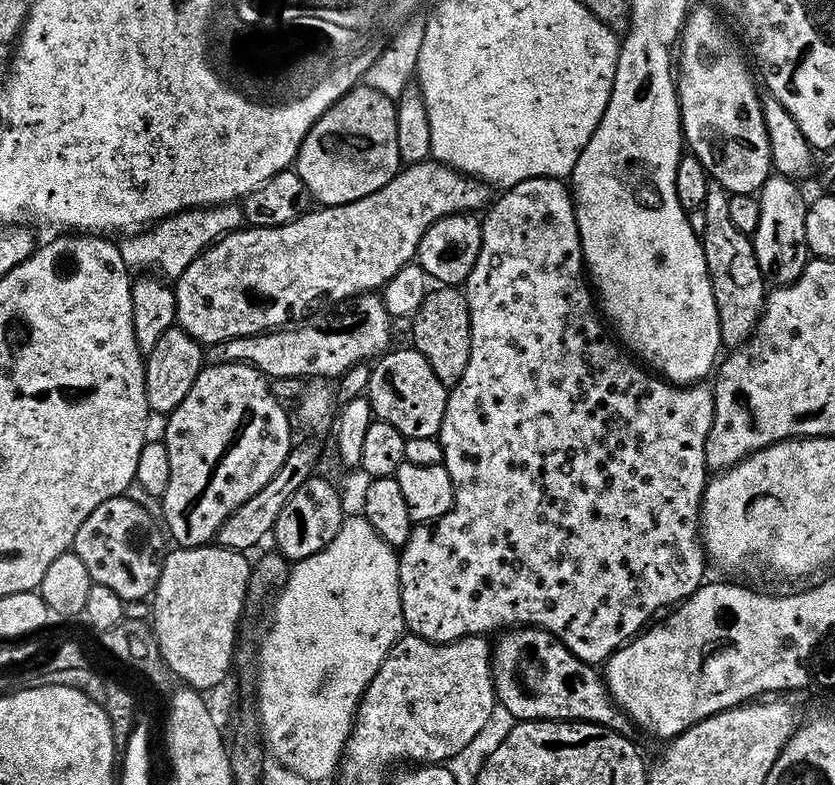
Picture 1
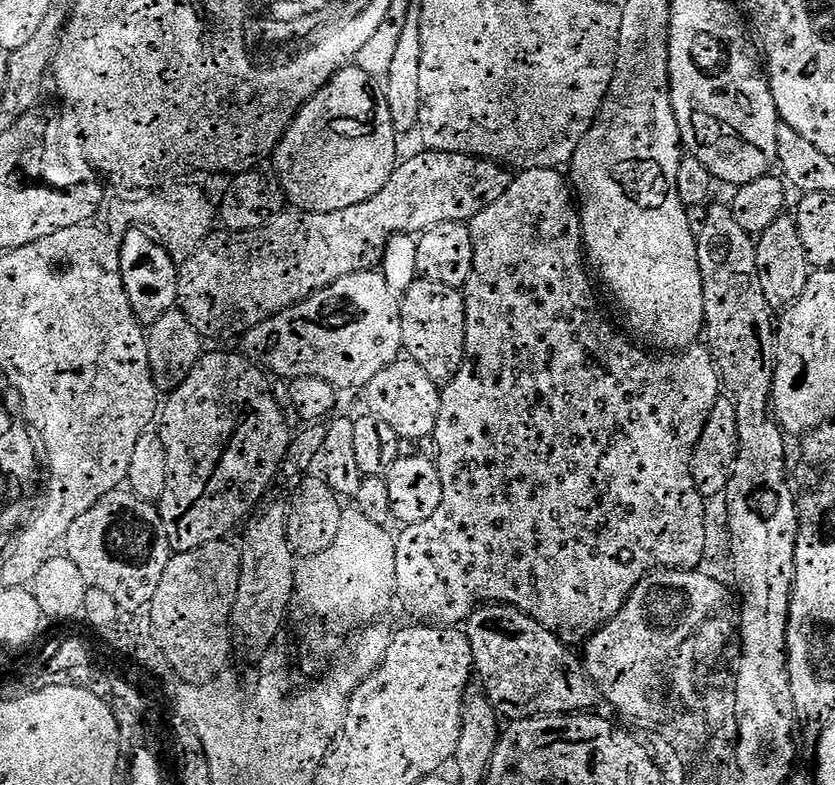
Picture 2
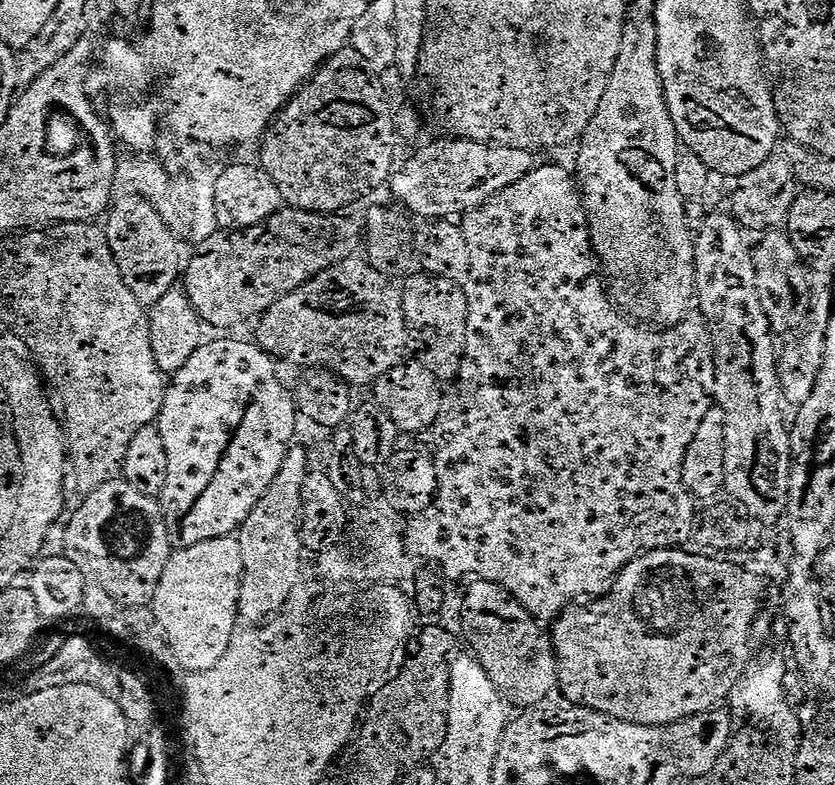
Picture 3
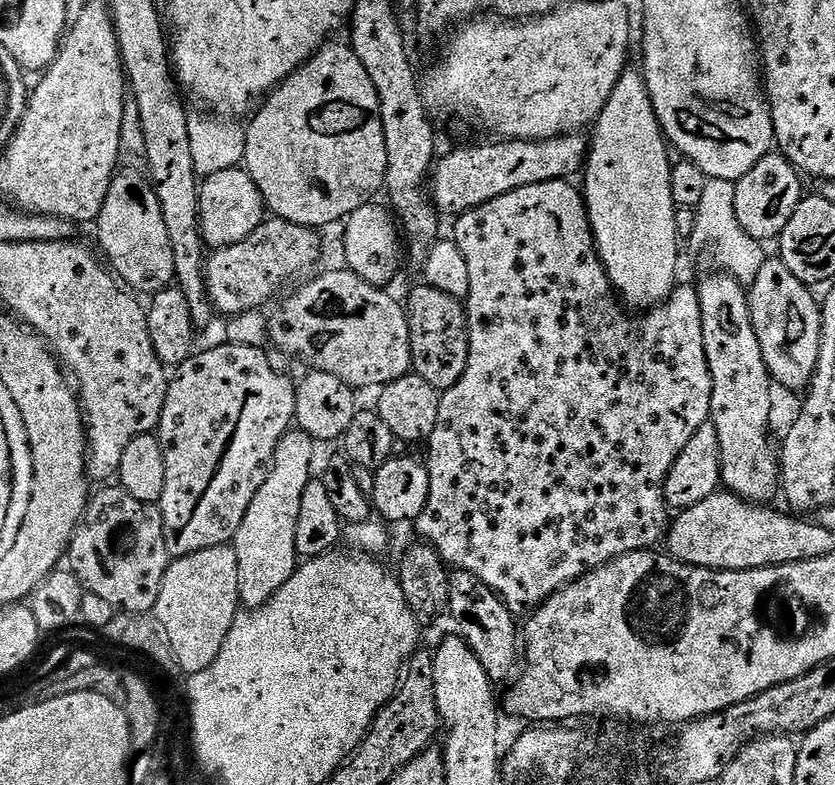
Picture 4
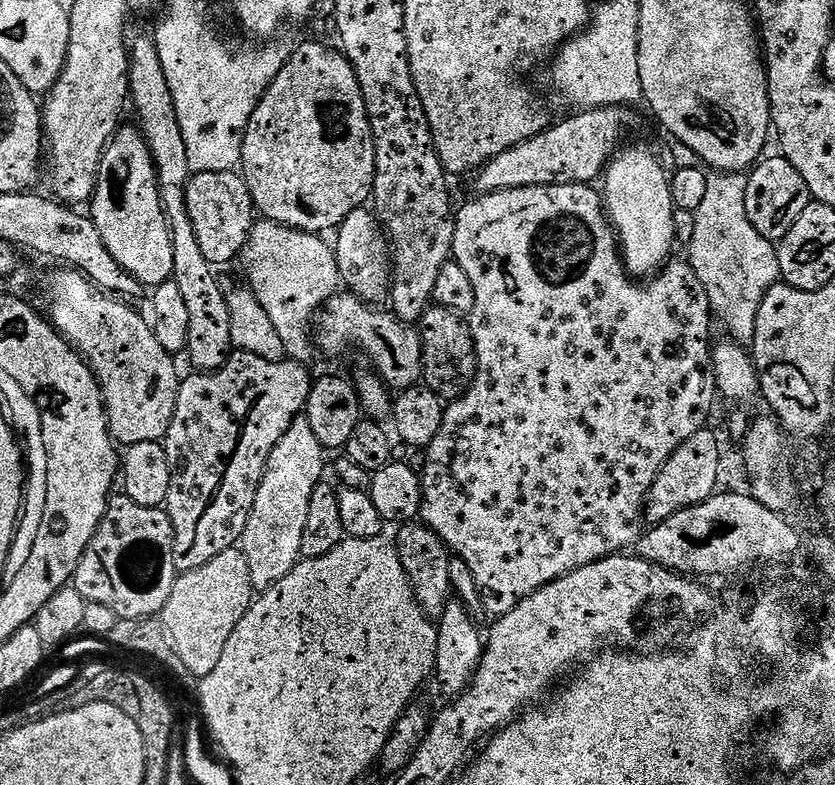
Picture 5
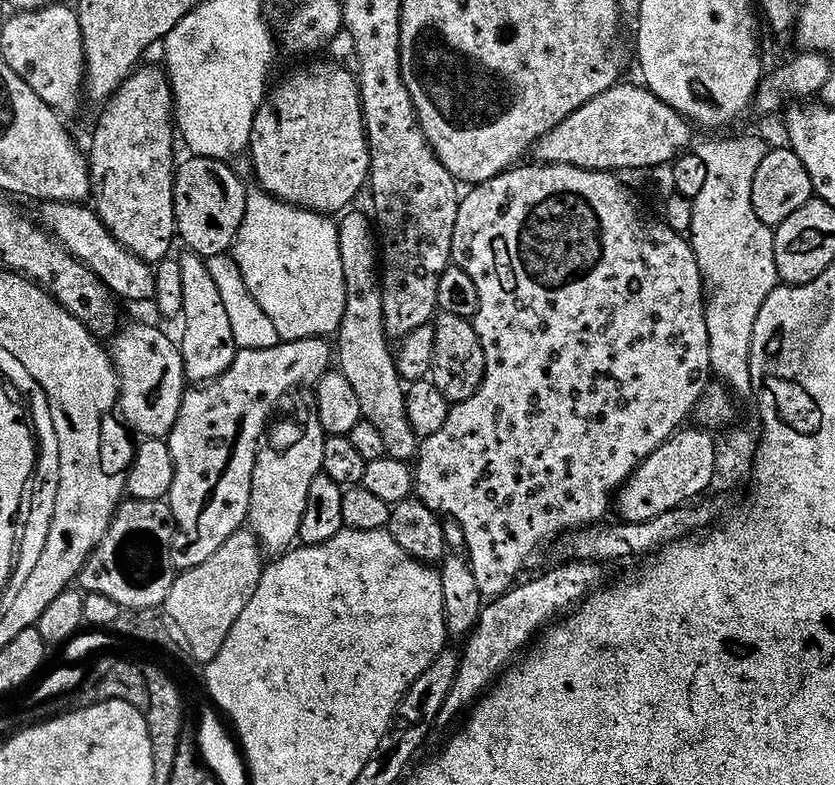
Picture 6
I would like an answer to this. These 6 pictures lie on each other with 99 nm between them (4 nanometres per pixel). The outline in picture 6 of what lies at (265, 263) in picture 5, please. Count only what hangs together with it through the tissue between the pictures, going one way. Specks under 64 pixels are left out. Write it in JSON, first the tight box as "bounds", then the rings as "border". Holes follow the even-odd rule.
{"bounds":[230,190,346,341],"border":[[[263,190],[249,191],[246,214],[230,255],[242,270],[246,287],[255,302],[274,322],[281,341],[318,340],[332,338],[339,333],[346,314],[346,270],[342,268],[340,229],[335,219],[284,204]]]}

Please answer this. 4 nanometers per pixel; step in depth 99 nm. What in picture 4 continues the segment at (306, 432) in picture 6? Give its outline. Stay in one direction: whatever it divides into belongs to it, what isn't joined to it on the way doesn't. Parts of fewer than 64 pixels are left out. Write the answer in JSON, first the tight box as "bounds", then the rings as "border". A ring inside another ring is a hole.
{"bounds":[234,430,314,609],"border":[[[290,430],[278,442],[276,453],[268,470],[262,490],[254,494],[242,526],[238,526],[234,547],[238,558],[240,603],[245,609],[261,608],[296,572],[296,535],[298,534],[298,509],[302,506],[302,490],[313,479],[312,447],[314,441],[301,430]]]}

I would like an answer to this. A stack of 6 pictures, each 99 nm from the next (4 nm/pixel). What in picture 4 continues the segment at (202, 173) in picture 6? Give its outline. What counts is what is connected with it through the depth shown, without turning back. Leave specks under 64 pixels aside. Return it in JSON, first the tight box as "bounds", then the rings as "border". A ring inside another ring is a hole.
{"bounds":[200,167,266,249],"border":[[[243,167],[219,170],[212,176],[203,177],[200,189],[200,234],[209,249],[234,246],[242,242],[252,231],[266,219],[264,199],[258,186],[250,178],[250,174]]]}

